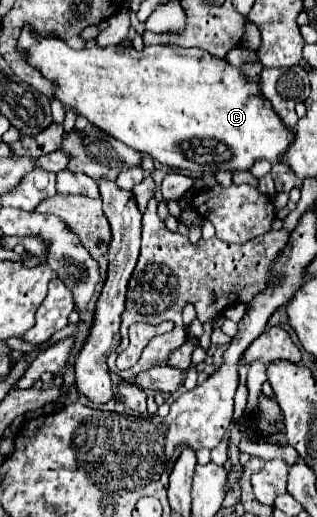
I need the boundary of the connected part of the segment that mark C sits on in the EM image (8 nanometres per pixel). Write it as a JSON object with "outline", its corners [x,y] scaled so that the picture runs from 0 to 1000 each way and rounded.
{"outline":[[[76,50],[63,74],[50,77],[50,97],[76,104],[82,120],[114,132],[170,170],[170,190],[196,197],[202,213],[233,213],[240,224],[265,224],[290,244],[315,248],[341,263],[379,271],[385,279],[423,286],[429,294],[461,294],[505,317],[587,329],[662,329],[656,317],[625,317],[587,306],[568,286],[574,275],[606,267],[644,271],[669,267],[719,286],[719,302],[688,306],[688,329],[782,329],[801,309],[845,306],[877,313],[883,298],[902,294],[921,279],[921,251],[896,248],[896,236],[871,228],[845,193],[833,193],[808,159],[782,159],[751,132],[713,124],[713,116],[675,112],[625,93],[568,93],[568,89],[454,89],[442,101],[416,89],[290,89],[259,97],[227,97],[202,77],[170,70],[114,70],[101,50]]]}

